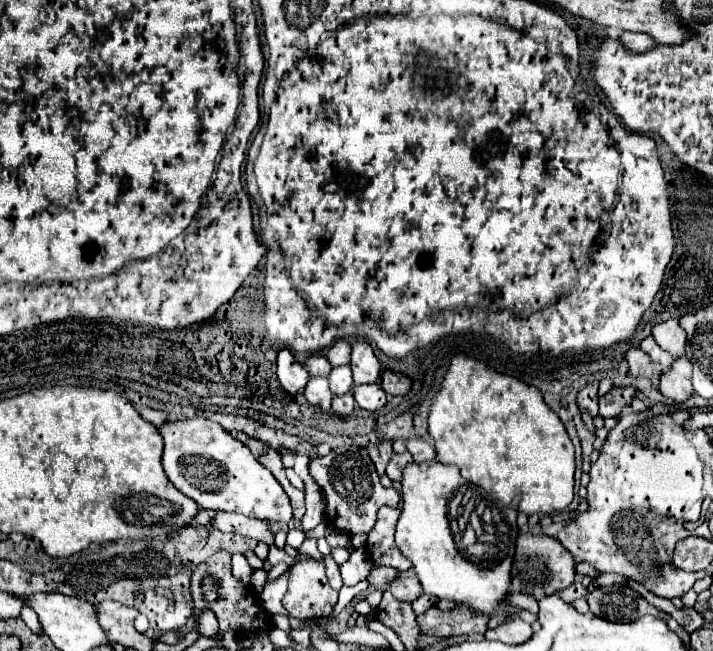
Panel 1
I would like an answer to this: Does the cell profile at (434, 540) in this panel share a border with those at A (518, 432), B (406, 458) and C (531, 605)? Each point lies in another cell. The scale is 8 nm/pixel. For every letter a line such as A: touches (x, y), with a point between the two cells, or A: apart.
A: touches (456, 466)
B: touches (404, 468)
C: touches (505, 598)

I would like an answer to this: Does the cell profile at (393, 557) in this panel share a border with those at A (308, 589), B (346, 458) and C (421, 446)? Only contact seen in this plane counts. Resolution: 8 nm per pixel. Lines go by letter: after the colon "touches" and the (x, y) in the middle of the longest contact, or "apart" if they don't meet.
A: apart
B: touches (377, 514)
C: apart

